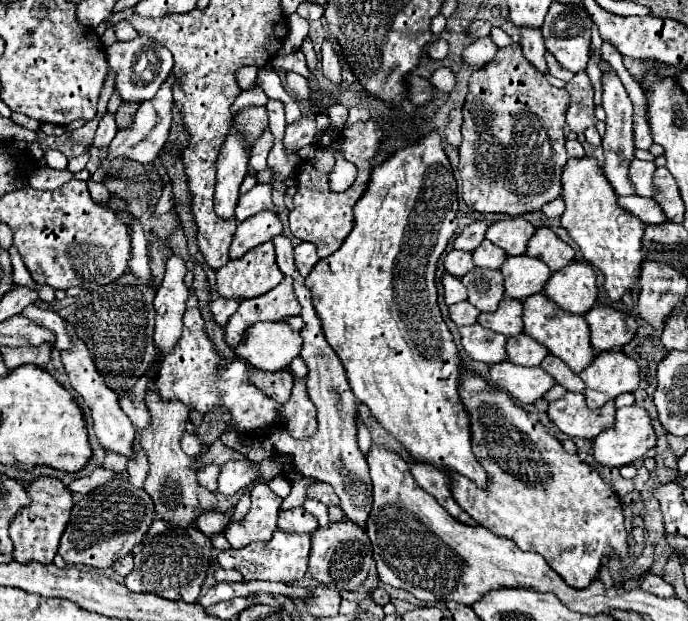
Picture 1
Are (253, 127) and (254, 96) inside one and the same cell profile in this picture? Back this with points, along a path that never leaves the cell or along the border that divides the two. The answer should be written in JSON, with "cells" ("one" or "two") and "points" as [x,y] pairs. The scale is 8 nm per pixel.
{"cells":"two","points":[[234,115],[236,115],[239,111],[242,111],[245,107],[266,106]]}

